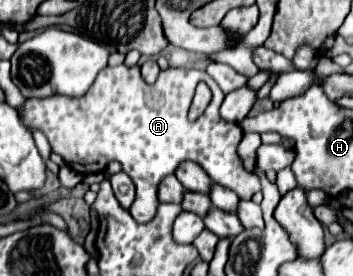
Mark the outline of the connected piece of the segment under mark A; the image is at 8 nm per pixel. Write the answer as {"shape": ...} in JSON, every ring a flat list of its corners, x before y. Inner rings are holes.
{"shape":[[119,64,119,66,113,66,113,68,105,66,99,72,97,80,93,82,93,86,89,88,89,92,85,96,79,96,79,98,49,96,49,98,29,98,29,100,25,100,25,104,19,108,19,118,21,118,21,122,25,124,27,130,31,130,31,132,41,130,47,136,47,140,51,144,51,150,55,154,59,154,77,174,85,176,85,174,91,174,91,172,103,172,109,162,119,160,123,164,123,172,133,180,133,184,137,188,135,200,133,200,129,212,137,222,147,222,155,216,155,210,157,210,157,204,159,204,159,200,157,200,159,182,167,174,173,174,183,160,197,162,213,182,237,192,237,196,241,200,251,200,251,196,257,190,261,190,257,176,253,176,251,172,245,170,243,160,237,154,237,146,243,138,243,132,241,132,239,124,227,122,219,116,219,106,221,106,223,98,225,98,225,94,217,86,217,82,213,78,209,78,207,72,203,72,203,70,167,68,167,70,161,70,155,84,147,84,141,78,139,66,129,68,125,64],[197,82,204,82,209,86,211,92,213,92,213,100,210,101,207,110,203,112,203,116,199,120,189,122,187,110,189,110,191,96,193,96,193,90,195,90]]}

